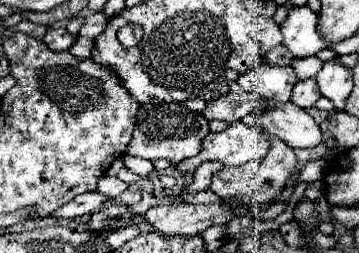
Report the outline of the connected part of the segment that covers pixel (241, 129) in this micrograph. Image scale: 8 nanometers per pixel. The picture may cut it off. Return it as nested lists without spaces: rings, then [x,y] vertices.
[[[230,123],[228,129],[220,133],[208,133],[202,151],[196,157],[190,157],[176,167],[188,175],[194,173],[196,167],[204,161],[222,161],[224,165],[244,165],[254,159],[264,159],[268,155],[270,141],[266,133],[260,133],[256,127],[248,127],[244,123]]]

